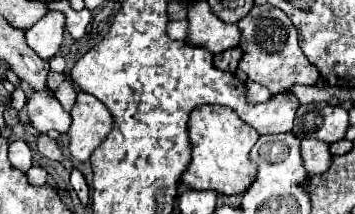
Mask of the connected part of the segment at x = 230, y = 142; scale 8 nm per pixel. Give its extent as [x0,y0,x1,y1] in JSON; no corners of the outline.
[181,105,259,195]

